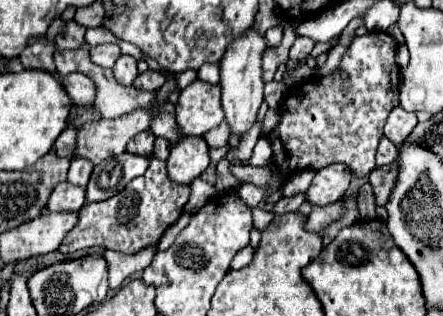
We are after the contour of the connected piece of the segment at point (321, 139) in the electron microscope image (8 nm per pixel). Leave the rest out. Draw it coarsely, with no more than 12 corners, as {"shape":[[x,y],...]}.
{"shape":[[354,37],[290,89],[268,135],[284,175],[368,175],[398,105],[398,43]]}

